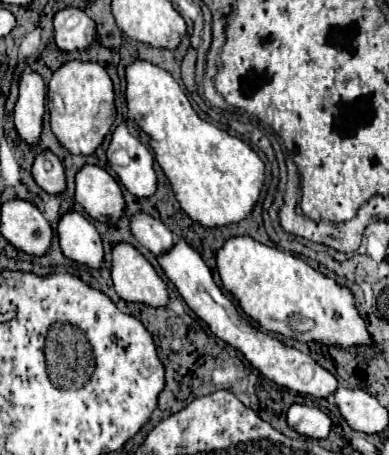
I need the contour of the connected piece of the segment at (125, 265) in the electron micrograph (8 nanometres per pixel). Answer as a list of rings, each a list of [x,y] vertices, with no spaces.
[[[120,243],[112,249],[112,281],[114,291],[124,301],[150,307],[170,305],[166,281],[156,273],[148,259],[128,243]]]

